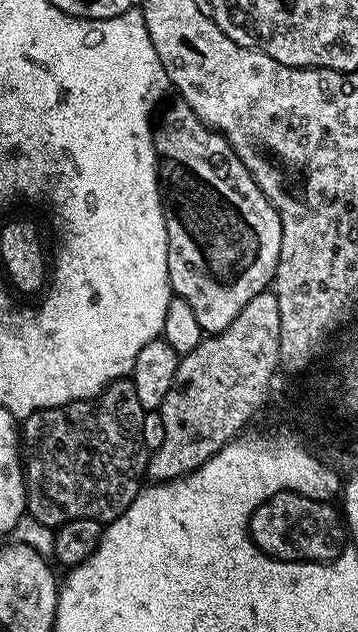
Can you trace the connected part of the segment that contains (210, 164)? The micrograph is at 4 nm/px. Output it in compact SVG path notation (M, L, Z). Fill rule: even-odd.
M175 104L165 111L161 121L159 118L154 129L158 176L162 182L166 239L168 240L168 281L172 285L173 294L184 299L194 311L194 316L198 319L198 327L202 327L205 334L211 335L221 333L226 327L230 327L230 323L234 323L234 319L238 319L238 311L242 311L242 307L246 307L246 303L250 303L250 299L254 299L254 295L265 292L273 284L282 247L282 223L278 211L270 203L270 199L266 199L266 195L260 190L258 183L254 183L250 171L246 171L244 164L236 158L236 154L228 146L228 140L216 130L209 129L207 125L204 125L198 119L198 115L194 115L194 111L189 105Z

